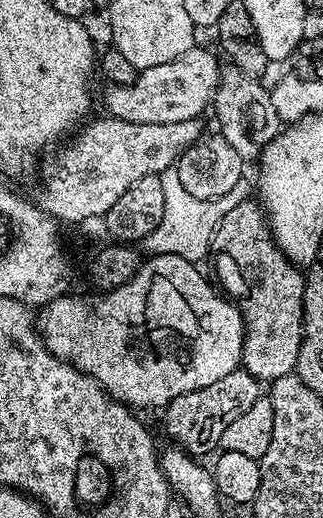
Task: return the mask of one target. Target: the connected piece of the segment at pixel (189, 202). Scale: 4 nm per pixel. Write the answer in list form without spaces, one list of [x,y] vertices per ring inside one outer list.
[[[173,169],[162,171],[160,174],[161,184],[163,185],[163,217],[159,221],[157,228],[146,236],[143,240],[143,247],[149,255],[178,255],[183,257],[188,263],[200,264],[201,258],[210,254],[213,246],[213,234],[215,229],[223,221],[223,217],[227,213],[231,213],[231,209],[235,209],[235,205],[239,205],[244,199],[250,198],[251,187],[248,182],[242,181],[235,185],[229,193],[224,193],[223,196],[215,200],[200,200],[196,197],[191,197],[179,183],[179,177]]]

